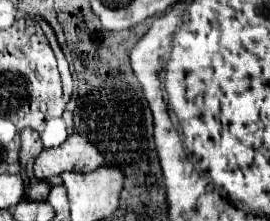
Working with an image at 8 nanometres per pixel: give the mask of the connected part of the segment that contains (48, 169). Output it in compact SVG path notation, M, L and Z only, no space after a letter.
M71 134L59 148L43 150L35 160L35 176L47 180L61 172L93 172L103 166L99 150L81 134Z

